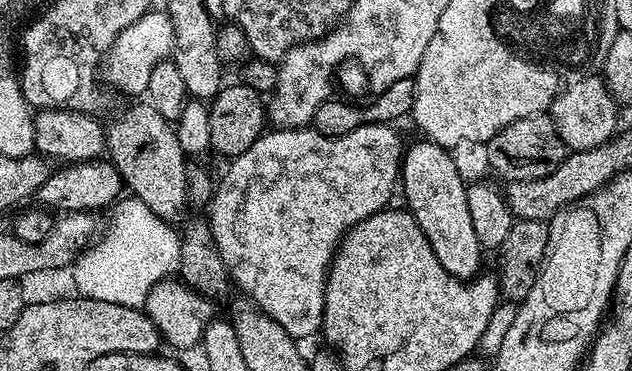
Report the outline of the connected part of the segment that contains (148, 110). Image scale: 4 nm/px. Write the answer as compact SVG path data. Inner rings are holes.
M136 102L133 104L136 105L129 112L122 113L112 125L110 123L107 125L107 155L110 157L111 163L115 164L116 169L119 170L125 189L135 199L146 202L146 206L150 206L150 210L154 210L154 214L158 214L158 218L176 222L176 219L183 214L184 207L189 207L190 204L188 198L189 157L184 155L182 146L178 142L178 134L173 121L164 118L152 103Z

